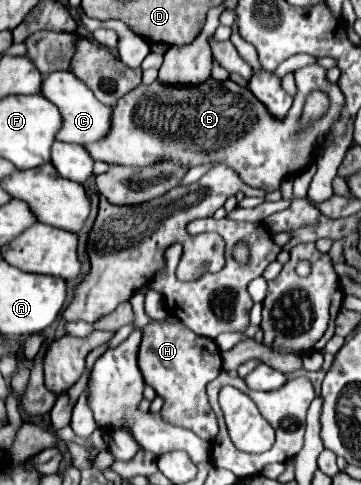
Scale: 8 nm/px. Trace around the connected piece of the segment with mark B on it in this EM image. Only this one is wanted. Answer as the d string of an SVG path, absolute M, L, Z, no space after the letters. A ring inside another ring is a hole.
M319 64L295 70L295 84L297 94L285 118L275 118L249 88L233 80L221 82L209 78L201 84L185 86L163 84L161 80L155 80L149 86L139 84L115 104L109 134L101 142L87 144L85 148L93 160L133 168L145 168L159 162L181 164L187 170L203 164L225 164L227 168L233 168L251 188L273 192L279 188L283 178L297 176L315 162L317 138L331 132L333 124L341 116L341 108L345 106L343 92L337 84L327 80L327 70ZM311 90L327 92L331 106L327 114L315 122L313 134L307 130L297 136L297 120L301 116L305 96Z

